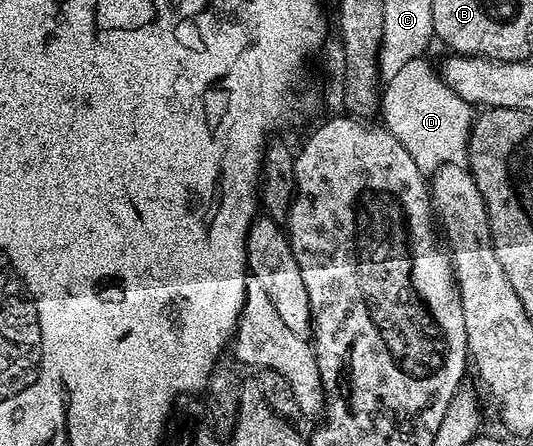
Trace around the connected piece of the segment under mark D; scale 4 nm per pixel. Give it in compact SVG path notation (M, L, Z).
M424 58L407 61L403 69L395 73L395 77L387 80L379 95L379 115L380 118L385 118L382 119L383 126L397 138L403 149L407 149L407 153L411 153L411 161L415 161L419 170L422 173L432 173L446 164L461 165L466 162L469 153L469 131L473 127L475 111L467 101L463 101L463 97L459 97L459 93L447 86L435 70L434 64L432 67L425 62Z

